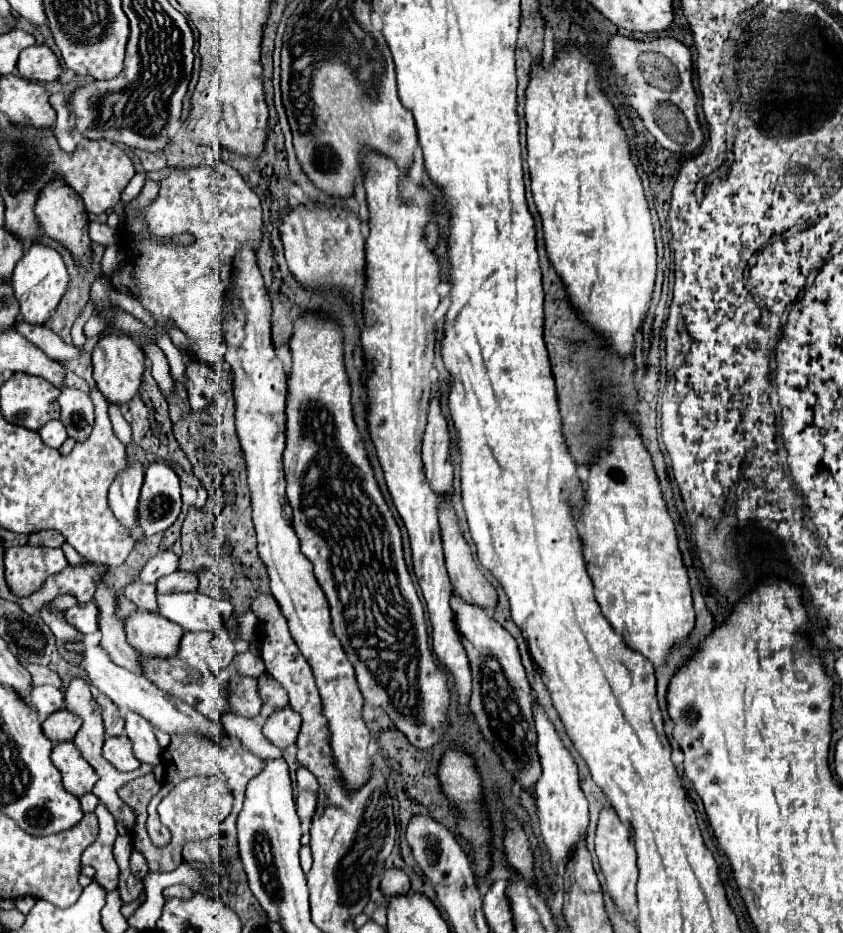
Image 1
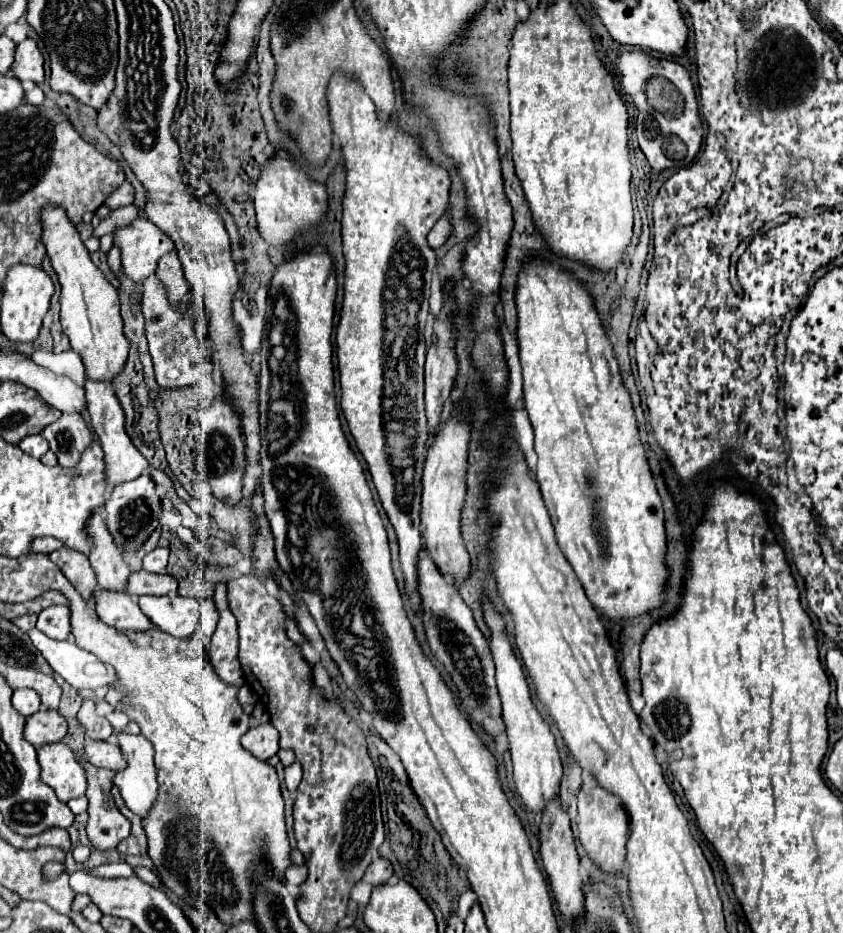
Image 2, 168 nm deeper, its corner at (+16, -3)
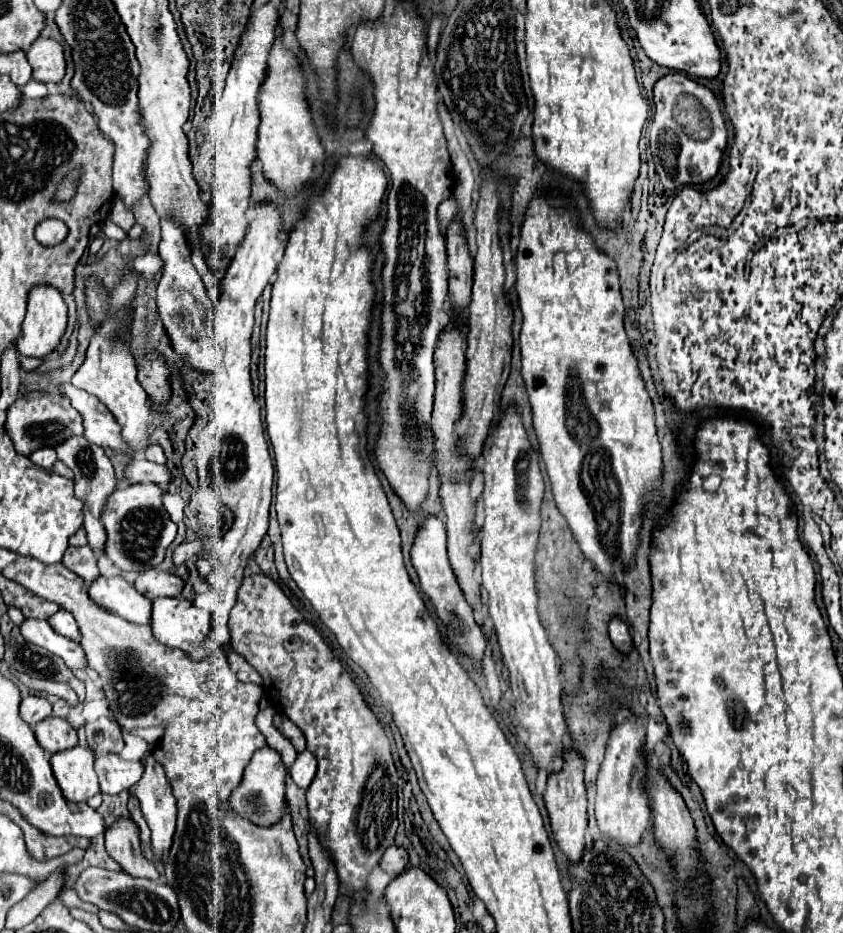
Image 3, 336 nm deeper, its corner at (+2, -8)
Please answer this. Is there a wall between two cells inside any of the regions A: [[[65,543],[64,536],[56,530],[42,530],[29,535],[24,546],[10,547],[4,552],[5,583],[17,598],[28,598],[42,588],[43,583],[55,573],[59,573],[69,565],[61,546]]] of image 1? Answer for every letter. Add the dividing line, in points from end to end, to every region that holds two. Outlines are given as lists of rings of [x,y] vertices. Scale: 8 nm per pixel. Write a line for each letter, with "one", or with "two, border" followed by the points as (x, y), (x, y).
A: two, border (26, 544), (43, 546), (60, 548)

